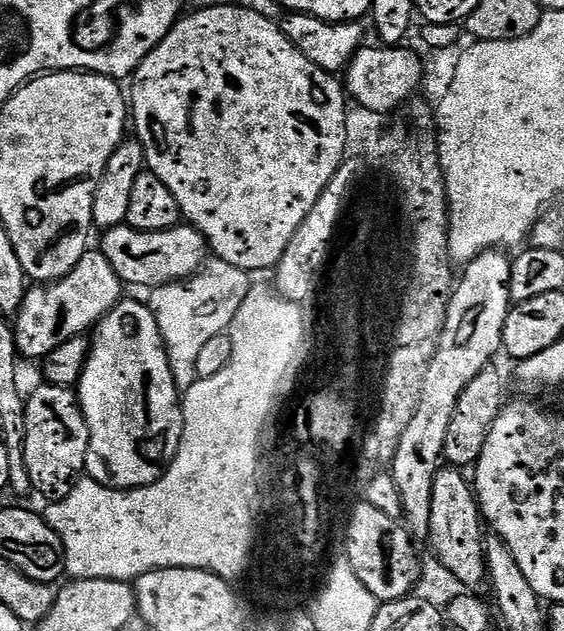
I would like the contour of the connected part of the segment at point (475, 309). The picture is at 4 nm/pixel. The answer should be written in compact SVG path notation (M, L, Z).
M501 249L486 250L471 262L465 263L466 270L457 279L450 295L448 316L444 320L444 332L440 336L440 344L436 348L436 356L432 356L432 364L428 364L428 376L424 376L424 389L420 391L420 404L416 408L416 416L412 416L404 436L400 436L400 448L396 448L394 465L389 473L396 480L396 488L400 488L402 501L402 518L410 537L415 540L426 540L430 536L430 517L432 516L432 484L436 480L444 459L444 440L448 436L448 424L452 421L452 412L456 412L456 400L460 400L460 392L468 388L470 383L484 367L491 365L494 358L502 350L504 336L504 320L512 305L510 301L510 264Z

